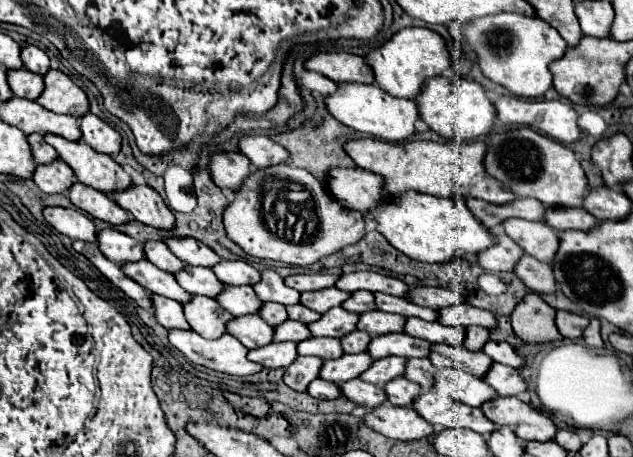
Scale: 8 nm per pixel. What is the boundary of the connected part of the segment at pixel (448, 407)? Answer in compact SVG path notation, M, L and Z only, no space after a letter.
M434 390L420 394L416 402L412 404L414 410L434 424L436 428L468 428L482 436L490 436L496 430L496 424L490 422L482 410L464 406L462 402L456 402L452 398L438 396Z

